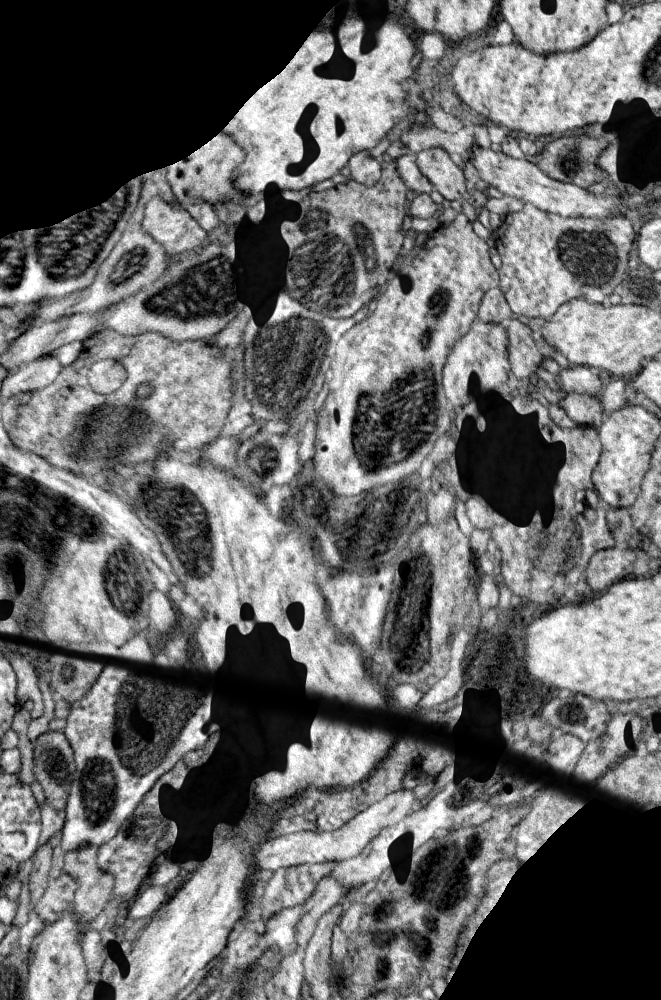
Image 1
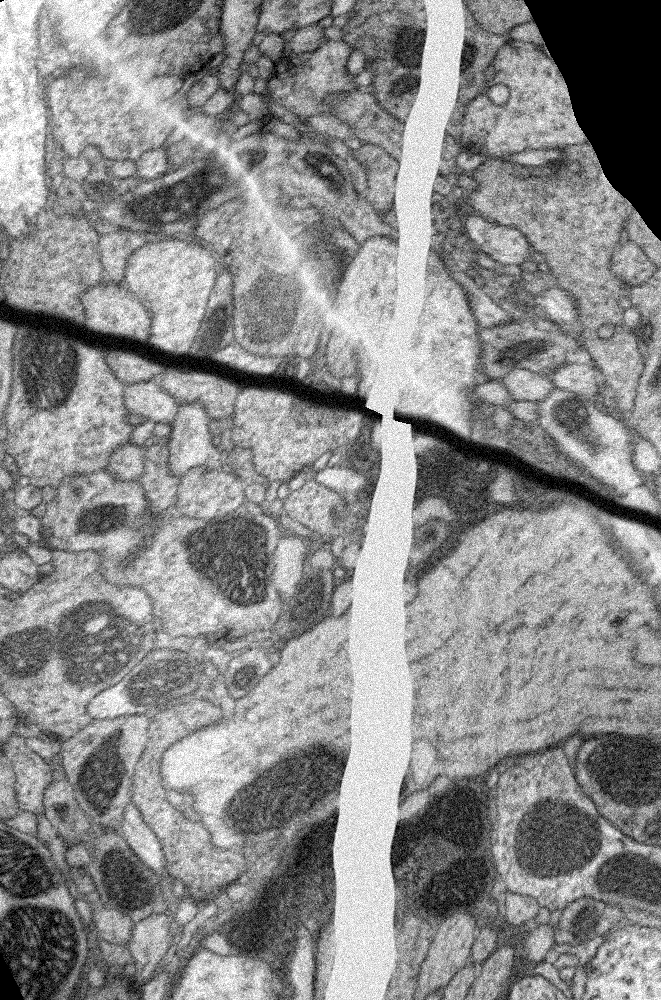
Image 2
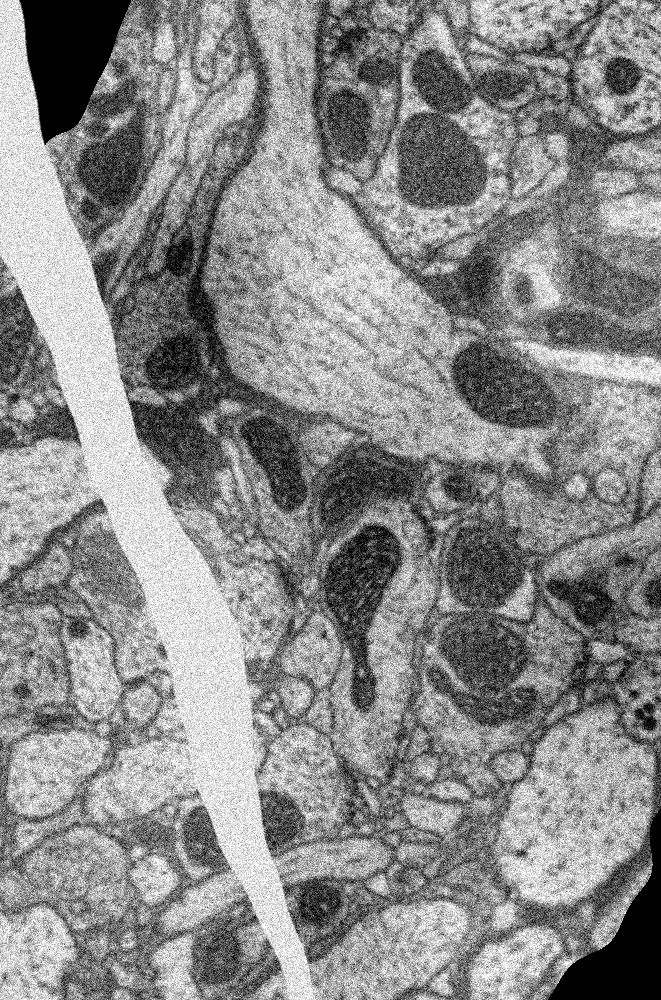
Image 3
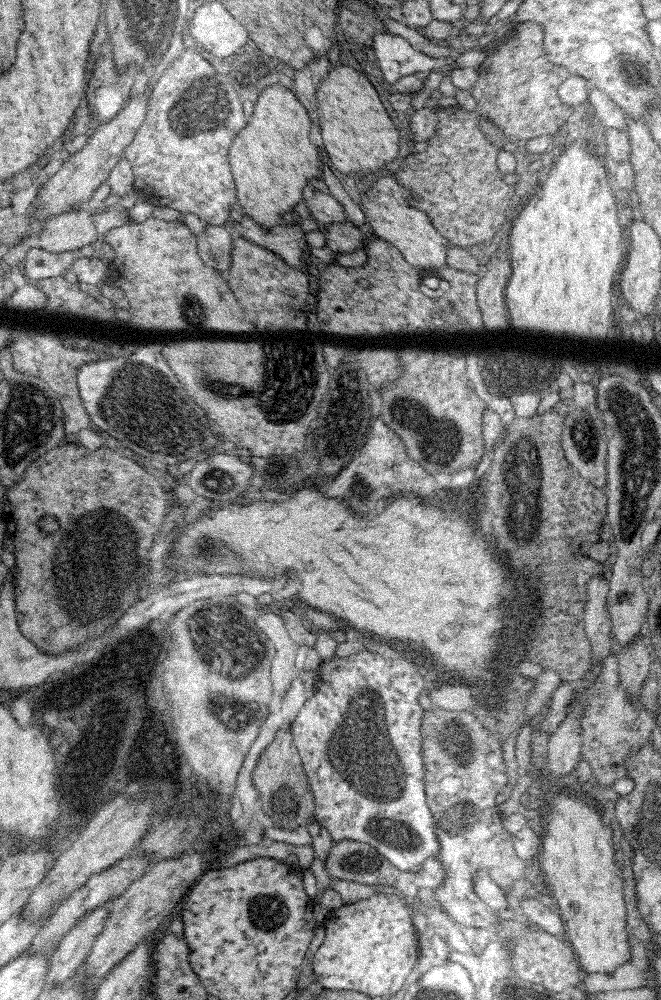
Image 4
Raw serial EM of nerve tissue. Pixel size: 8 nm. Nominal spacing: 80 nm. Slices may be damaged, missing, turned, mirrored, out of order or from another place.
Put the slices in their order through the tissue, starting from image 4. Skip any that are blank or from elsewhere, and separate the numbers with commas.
4, 1, 3, 2

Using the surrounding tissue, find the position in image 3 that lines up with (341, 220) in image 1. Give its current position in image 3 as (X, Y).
(497, 705)

